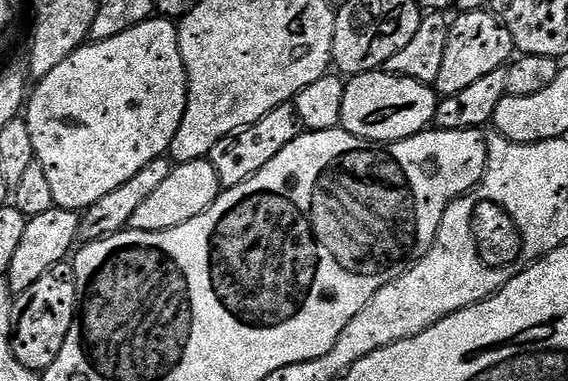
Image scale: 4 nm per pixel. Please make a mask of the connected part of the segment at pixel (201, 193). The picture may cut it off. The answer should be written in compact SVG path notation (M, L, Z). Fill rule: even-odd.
M207 157L176 163L170 177L166 177L161 187L150 193L146 201L142 201L141 207L134 212L134 217L130 217L128 227L133 231L158 233L186 225L186 221L194 221L194 217L206 213L206 209L210 209L210 205L214 205L214 201L220 196L221 190L218 173L214 173L214 165Z

